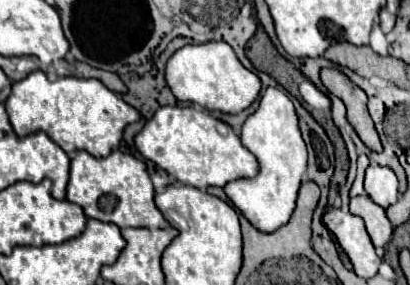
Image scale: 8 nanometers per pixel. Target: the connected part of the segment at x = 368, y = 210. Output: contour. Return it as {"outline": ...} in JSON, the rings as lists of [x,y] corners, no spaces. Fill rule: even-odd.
{"outline":[[[363,194],[357,198],[351,198],[351,214],[363,218],[367,232],[373,240],[373,246],[377,248],[379,254],[383,254],[385,244],[391,240],[391,234],[393,234],[393,226],[385,216],[385,210],[377,206],[367,194]]]}

